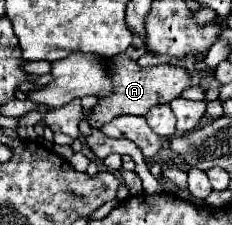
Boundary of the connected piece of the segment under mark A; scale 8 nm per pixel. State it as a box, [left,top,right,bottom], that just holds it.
[90,55,190,127]

